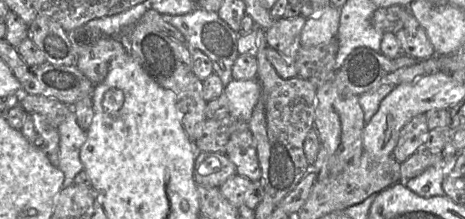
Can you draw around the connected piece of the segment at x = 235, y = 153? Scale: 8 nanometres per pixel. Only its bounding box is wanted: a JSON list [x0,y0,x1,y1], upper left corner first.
[225,130,261,181]

